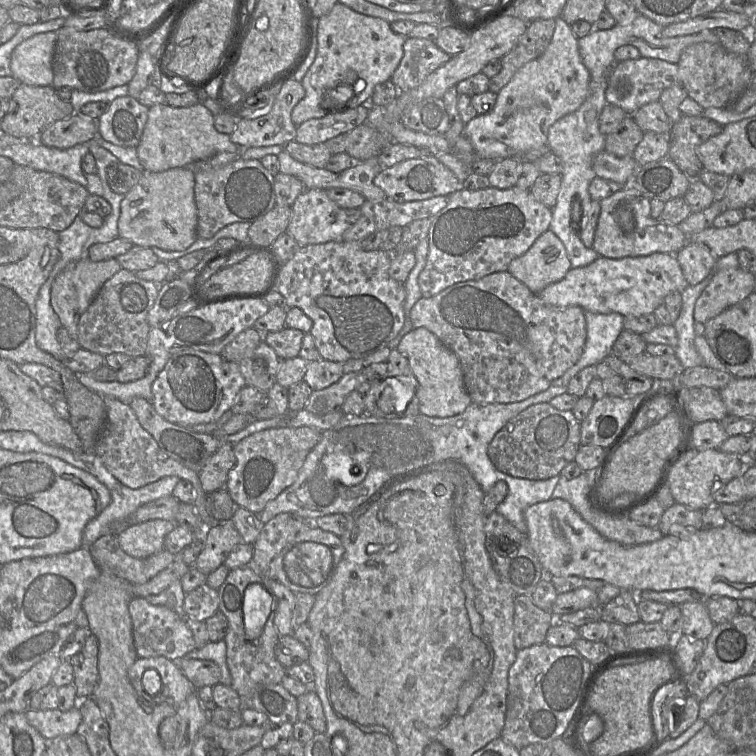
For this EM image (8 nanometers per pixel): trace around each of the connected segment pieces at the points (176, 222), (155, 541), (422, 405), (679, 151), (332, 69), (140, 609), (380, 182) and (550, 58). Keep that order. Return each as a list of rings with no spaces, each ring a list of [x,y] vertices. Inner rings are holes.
[[[176,167],[171,168],[162,172],[144,172],[141,176],[138,183],[127,193],[125,194],[120,208],[120,216],[118,220],[118,233],[119,237],[125,238],[133,243],[134,246],[142,246],[142,247],[159,247],[164,250],[169,251],[179,251],[184,250],[191,246],[195,240],[198,238],[197,236],[197,223],[198,223],[198,214],[197,207],[195,203],[195,195],[194,195],[194,186],[195,186],[195,173],[188,167]]]
[[[153,519],[127,525],[118,534],[121,549],[134,558],[147,558],[164,548],[164,541],[176,523],[164,519]]]
[[[413,328],[401,339],[396,350],[407,358],[416,379],[419,414],[440,418],[455,416],[472,403],[464,385],[458,357],[429,330]]]
[[[682,115],[679,121],[672,124],[668,134],[669,151],[667,158],[672,160],[678,168],[690,178],[697,178],[703,169],[703,165],[697,155],[698,147],[713,136],[721,133],[723,126],[705,116]]]
[[[337,2],[328,14],[317,19],[317,53],[313,63],[301,80],[305,89],[305,96],[292,110],[291,119],[294,124],[298,126],[309,119],[322,118],[329,113],[323,107],[324,95],[329,90],[337,89],[340,94],[345,95],[341,91],[344,87],[348,87],[353,90],[352,95],[360,96],[365,84],[367,84],[369,85],[369,95],[364,102],[370,102],[374,87],[379,83],[390,80],[398,67],[403,57],[403,44],[406,37],[395,33],[387,21],[358,13]]]
[[[133,597],[129,603],[129,613],[134,646],[138,657],[162,656],[173,662],[178,662],[187,653],[196,649],[193,633],[187,626],[184,615],[178,614],[173,609],[152,605],[145,597]]]
[[[430,153],[382,169],[374,178],[373,183],[383,190],[388,199],[395,202],[411,202],[436,196],[451,196],[461,188],[461,182],[454,173]]]
[[[556,18],[553,37],[542,55],[524,64],[511,80],[497,93],[493,110],[487,114],[478,114],[464,126],[464,136],[472,144],[477,157],[494,161],[514,157],[548,143],[549,128],[563,116],[576,111],[589,93],[590,74],[584,65],[578,46],[578,38],[573,34],[570,24],[562,18]]]

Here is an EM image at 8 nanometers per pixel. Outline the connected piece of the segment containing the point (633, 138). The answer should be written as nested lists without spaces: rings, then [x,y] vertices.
[[[627,116],[617,129],[605,135],[605,151],[618,157],[631,157],[643,135],[632,116]]]

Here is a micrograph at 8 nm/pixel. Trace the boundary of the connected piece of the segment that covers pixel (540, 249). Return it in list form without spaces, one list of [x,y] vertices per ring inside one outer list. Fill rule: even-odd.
[[[549,229],[542,233],[521,256],[513,259],[508,272],[538,294],[548,285],[560,281],[572,268],[562,241]]]

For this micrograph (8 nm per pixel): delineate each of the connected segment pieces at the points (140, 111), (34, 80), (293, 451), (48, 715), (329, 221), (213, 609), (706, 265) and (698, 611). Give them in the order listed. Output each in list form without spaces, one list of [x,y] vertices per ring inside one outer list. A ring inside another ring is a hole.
[[[131,96],[114,99],[98,119],[98,134],[115,145],[136,148],[148,118],[149,107]]]
[[[57,31],[38,33],[19,43],[12,51],[10,69],[20,83],[52,86],[52,62]]]
[[[310,427],[267,428],[234,444],[236,462],[228,473],[225,485],[233,501],[248,511],[262,511],[269,501],[295,482],[307,455],[319,442],[321,433]]]
[[[77,706],[66,711],[28,709],[25,716],[28,723],[51,743],[75,734],[82,721],[82,715]]]
[[[306,189],[291,210],[286,233],[300,246],[341,240],[351,227],[345,220],[344,209],[329,199],[326,190]]]
[[[204,583],[185,595],[183,610],[190,618],[205,622],[219,610],[218,605],[217,590]]]
[[[688,243],[675,254],[683,275],[689,285],[695,285],[714,274],[719,258],[716,258],[704,244]]]
[[[688,601],[680,605],[682,612],[681,634],[705,640],[715,624],[704,602]]]

